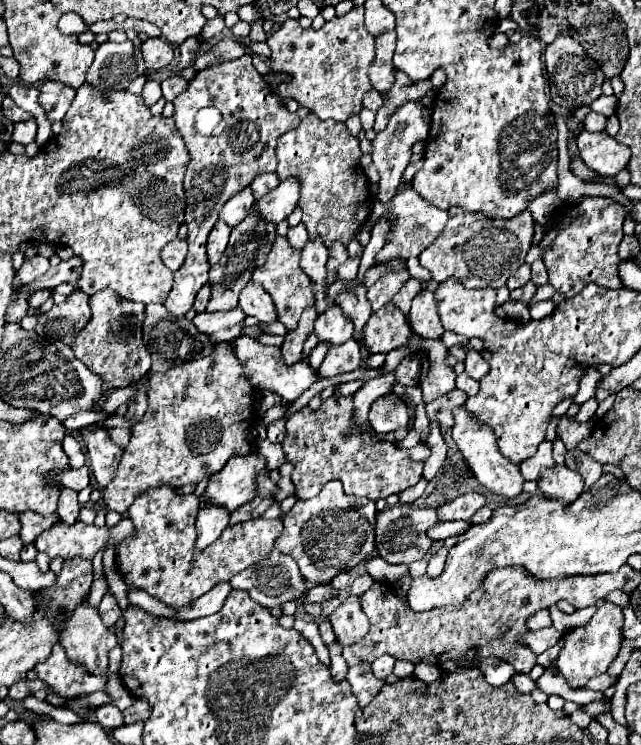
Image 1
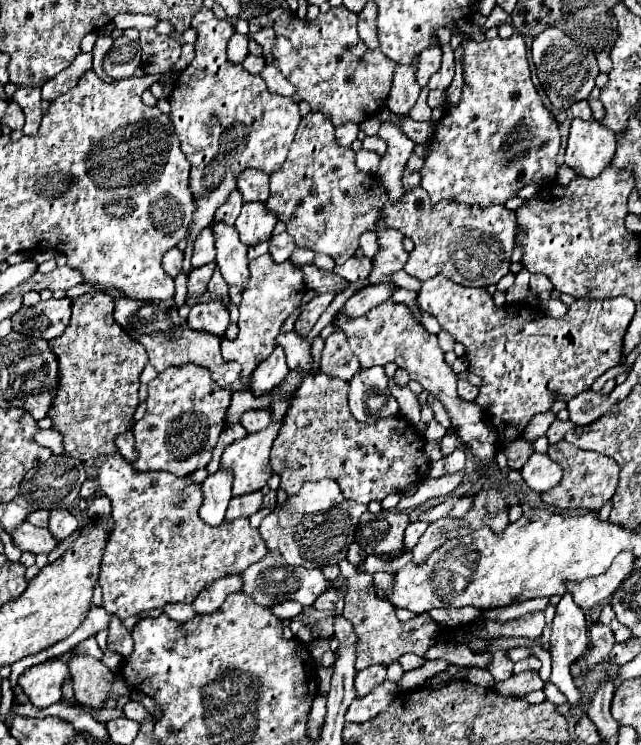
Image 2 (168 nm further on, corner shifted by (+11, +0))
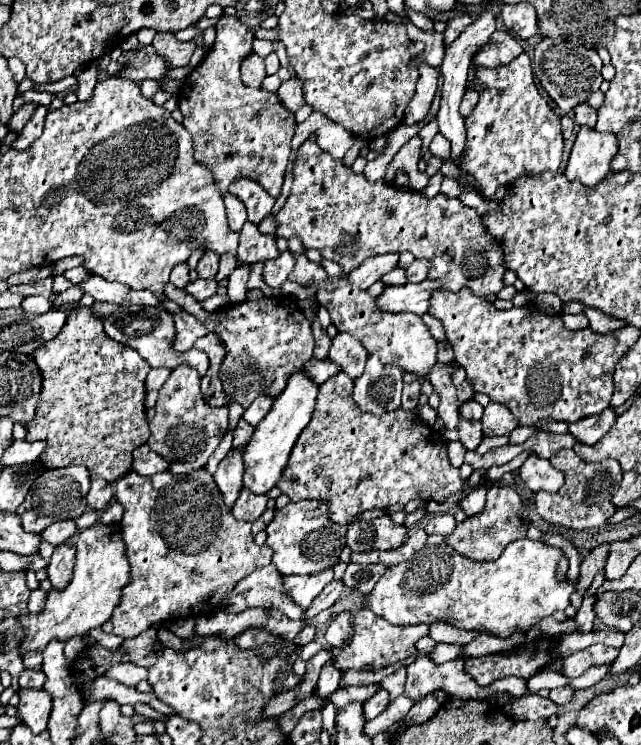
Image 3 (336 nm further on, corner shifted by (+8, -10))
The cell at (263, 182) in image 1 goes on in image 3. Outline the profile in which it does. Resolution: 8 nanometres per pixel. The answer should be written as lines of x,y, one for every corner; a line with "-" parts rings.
240,179
236,183
232,183
232,187
228,187
228,191
232,195
236,195
248,209
248,221
252,223
260,223
264,217
268,217
272,213
274,207
274,197
270,197
260,183
252,181
252,179

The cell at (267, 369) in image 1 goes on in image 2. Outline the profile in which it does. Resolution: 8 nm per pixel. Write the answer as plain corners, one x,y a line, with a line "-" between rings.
129,297
117,299
115,301
115,311
113,317
117,319
117,323
121,325
121,329
125,329
125,333
131,335
131,339
139,341
147,355
149,355
149,363
161,373
167,367
179,367
185,363
195,363
199,367
209,369
213,381
217,381
217,385
221,385
223,389
239,391
243,389
241,383
241,375
239,375
239,365
237,363
225,363
225,359
219,353
219,337
213,337
209,333
203,331
193,331
187,327
187,321
177,313
177,305
173,299
169,301
133,301

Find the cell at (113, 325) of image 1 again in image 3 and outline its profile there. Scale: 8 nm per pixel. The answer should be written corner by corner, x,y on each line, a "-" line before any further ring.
80,307
68,313
64,331
52,343
38,347
32,355
36,365
44,373
44,391
38,403
36,419
26,425
28,441
48,441
40,463
46,469
84,465
90,471
90,479
104,479
108,483
126,475
132,469
132,451
148,441
148,421
144,417
144,379
150,371
148,363
128,345
116,343
104,331
100,317
94,315
92,307

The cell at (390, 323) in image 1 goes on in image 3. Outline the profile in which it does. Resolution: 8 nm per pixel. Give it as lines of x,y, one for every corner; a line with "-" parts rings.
330,279
320,287
316,299
322,307
328,309
332,323
338,331
358,337
366,347
368,355
378,355
382,363
398,367
406,373
416,375
420,381
426,381
430,371
436,365
436,339
430,335
426,325
414,313
380,313
374,305
374,297
366,291
350,285
348,279

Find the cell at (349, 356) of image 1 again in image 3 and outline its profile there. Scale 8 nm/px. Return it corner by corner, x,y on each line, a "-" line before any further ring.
338,333
332,339
328,359
332,363
340,365
340,369
350,379
358,379
362,375
362,371
364,371
368,353
364,351
364,347
362,347
362,343
358,339
352,339
352,335
348,335
348,333

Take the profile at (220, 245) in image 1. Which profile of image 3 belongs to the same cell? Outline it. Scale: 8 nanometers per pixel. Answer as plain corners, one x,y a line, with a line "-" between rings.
204,251
204,255
198,261
196,271
200,279
212,279
218,271
218,255
214,251

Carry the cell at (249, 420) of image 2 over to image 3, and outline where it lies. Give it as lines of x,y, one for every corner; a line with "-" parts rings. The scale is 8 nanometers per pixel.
240,419
238,427
234,429
234,447
244,447
250,441
252,433
254,433
254,425
250,425
248,421

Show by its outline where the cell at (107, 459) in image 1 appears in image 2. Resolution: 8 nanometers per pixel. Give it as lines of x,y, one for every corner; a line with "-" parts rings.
119,453
109,457
99,457
95,461
97,483
113,503
113,521
115,527
111,531
99,585
103,589
103,609
119,619
127,619
141,611
151,611
155,607
165,607
167,603
193,603
197,593
205,589
205,585
213,583
219,577
243,573
249,565
261,561
267,553
267,545
261,539
257,529
251,529
247,517
239,517
235,521
223,521
217,527
205,525
197,513
203,501
201,483
193,483
191,477
177,477
165,471
145,471
137,473
129,461
125,461

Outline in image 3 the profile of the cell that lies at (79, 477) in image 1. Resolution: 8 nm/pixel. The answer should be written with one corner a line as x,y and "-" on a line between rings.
58,467
46,469
28,489
24,503
16,509
24,531
42,533
48,525
64,519
78,519
86,511
86,493
90,489
90,475
86,467

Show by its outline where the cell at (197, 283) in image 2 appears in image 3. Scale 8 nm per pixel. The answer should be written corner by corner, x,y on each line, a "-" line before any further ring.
224,255
224,257
220,257
220,269
218,269
218,273
216,273
216,281
222,281
222,279
226,279
234,269
236,269
236,263
234,263
236,259
228,259
228,255

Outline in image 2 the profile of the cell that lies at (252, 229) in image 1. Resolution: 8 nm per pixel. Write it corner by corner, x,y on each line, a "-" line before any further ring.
215,269
213,277
209,281
209,293
211,293
213,301
191,307
187,325
191,329
223,337
227,331
227,325
229,325
229,311
227,311
229,291
227,291
227,283
221,279
219,269

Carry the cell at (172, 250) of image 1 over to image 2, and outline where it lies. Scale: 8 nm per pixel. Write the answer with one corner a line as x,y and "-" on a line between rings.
177,247
169,249
163,257
163,269
167,271
167,275
177,277
181,273
181,265
183,265
183,251
179,251

